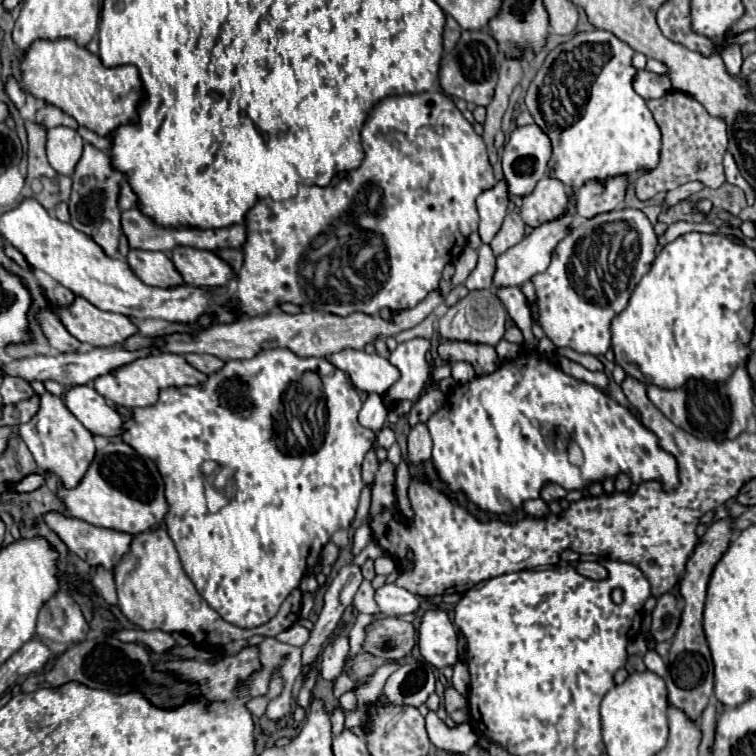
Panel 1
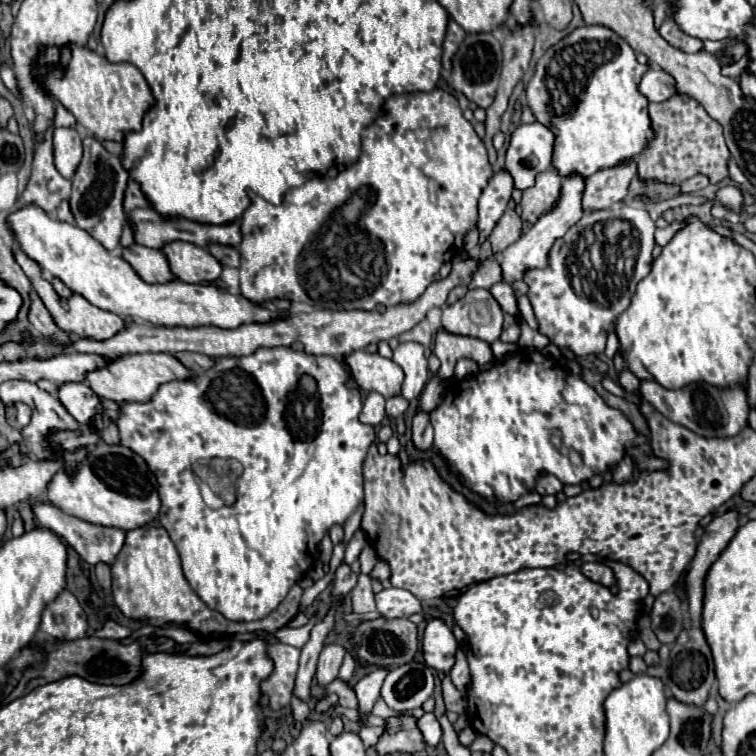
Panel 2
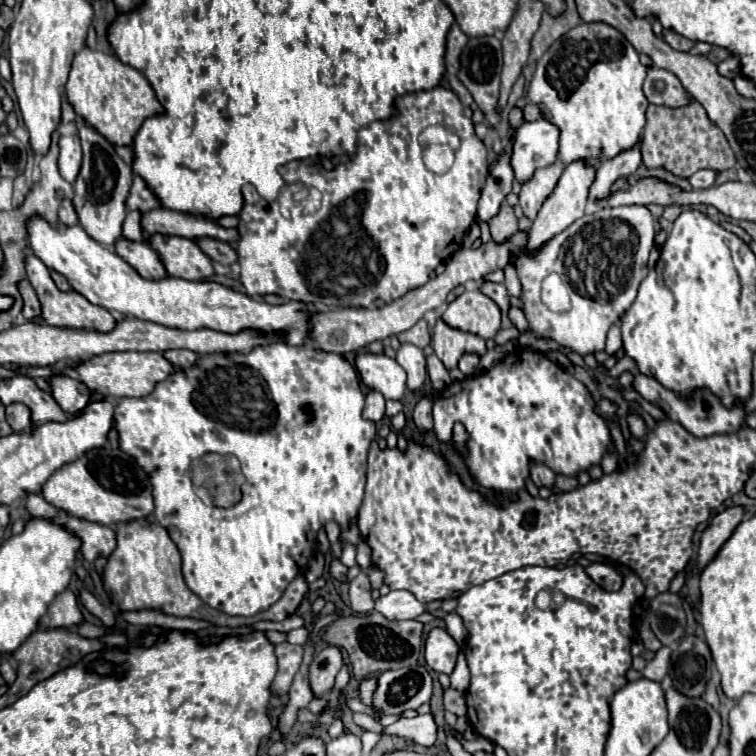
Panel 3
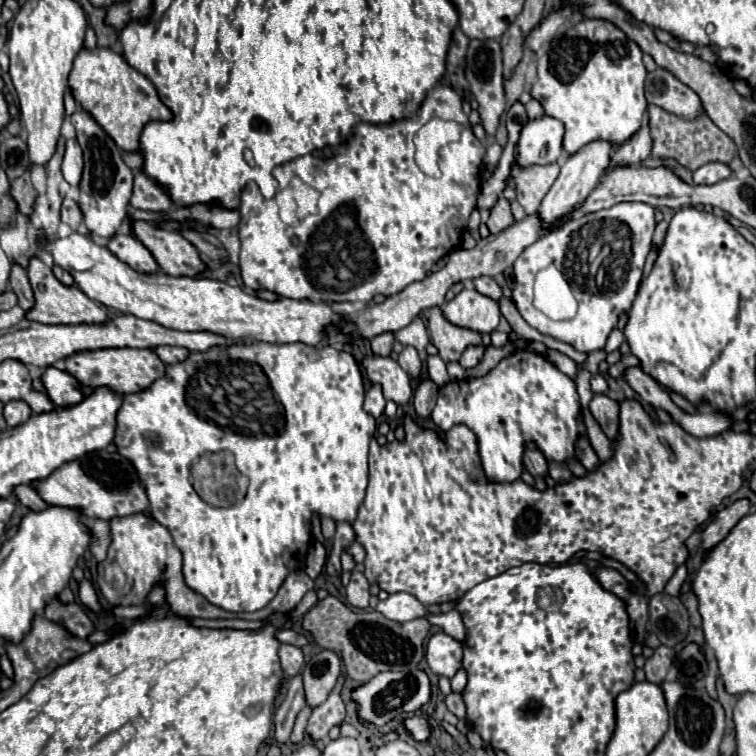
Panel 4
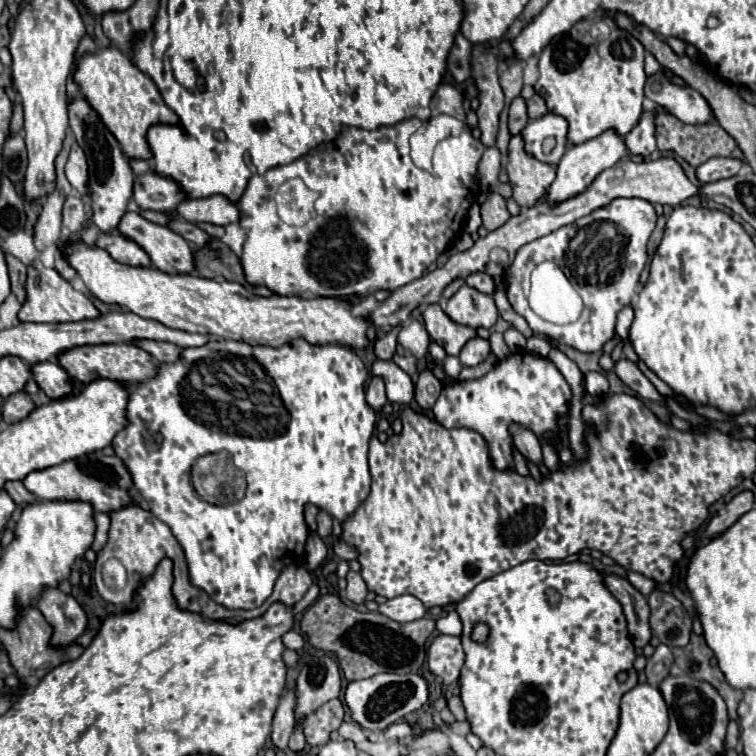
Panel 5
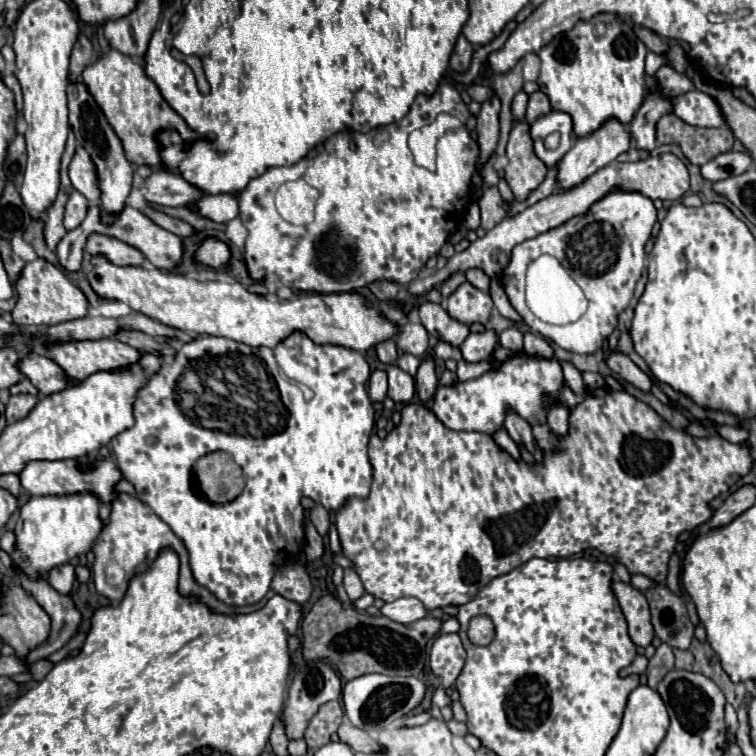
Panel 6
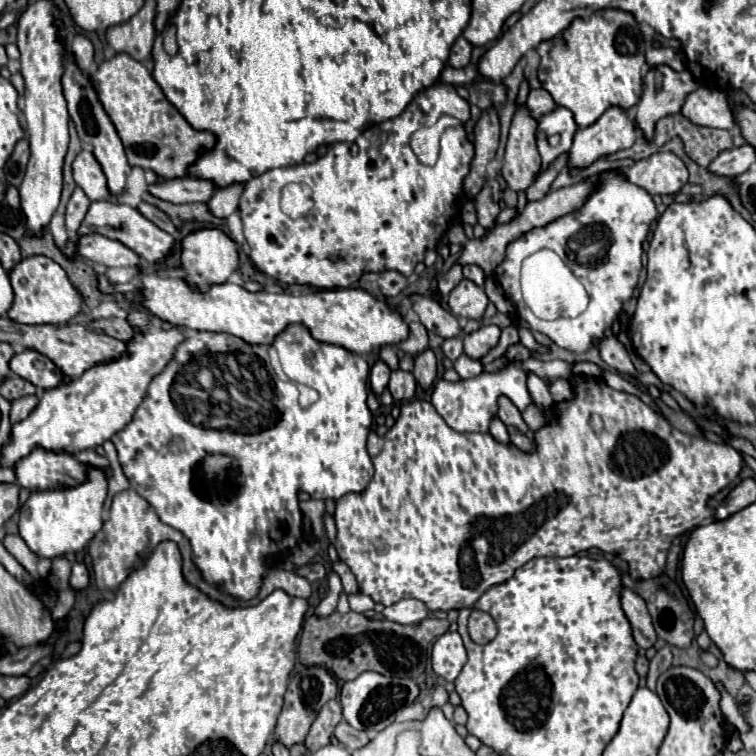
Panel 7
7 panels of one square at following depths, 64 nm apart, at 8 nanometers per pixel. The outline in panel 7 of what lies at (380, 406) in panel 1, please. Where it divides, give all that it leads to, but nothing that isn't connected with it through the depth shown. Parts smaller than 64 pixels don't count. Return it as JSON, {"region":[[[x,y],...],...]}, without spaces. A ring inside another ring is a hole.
{"region":[[[376,360],[370,370],[370,386],[374,394],[382,394],[382,390],[388,386],[388,380],[390,380],[390,368],[382,360]]]}

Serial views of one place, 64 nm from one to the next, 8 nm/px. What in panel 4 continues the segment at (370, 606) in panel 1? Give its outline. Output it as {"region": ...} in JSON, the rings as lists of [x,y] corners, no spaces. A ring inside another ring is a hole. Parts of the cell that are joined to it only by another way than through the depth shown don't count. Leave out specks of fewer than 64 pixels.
{"region":[[[352,572],[350,584],[346,586],[346,600],[356,606],[356,608],[368,608],[368,600],[370,600],[370,584],[364,578],[362,572]]]}

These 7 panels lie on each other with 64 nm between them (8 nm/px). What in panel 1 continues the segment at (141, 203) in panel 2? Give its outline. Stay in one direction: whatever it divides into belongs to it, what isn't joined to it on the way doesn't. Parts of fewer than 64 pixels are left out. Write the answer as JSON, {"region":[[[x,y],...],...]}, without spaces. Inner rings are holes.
{"region":[[[124,182],[124,184],[122,184],[122,190],[120,190],[120,208],[122,208],[122,210],[128,210],[128,208],[134,208],[136,204],[138,204],[136,194],[132,192],[130,184]]]}

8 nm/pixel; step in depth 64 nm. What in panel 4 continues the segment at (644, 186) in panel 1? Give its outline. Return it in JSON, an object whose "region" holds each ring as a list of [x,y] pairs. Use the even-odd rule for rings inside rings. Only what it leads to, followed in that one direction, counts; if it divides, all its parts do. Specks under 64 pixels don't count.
{"region":[[[650,106],[650,132],[654,140],[652,156],[656,158],[674,158],[688,170],[698,170],[700,166],[708,162],[732,162],[732,156],[736,154],[736,144],[706,116],[698,116],[696,120],[684,120],[676,114],[670,114],[662,110],[660,106]]]}

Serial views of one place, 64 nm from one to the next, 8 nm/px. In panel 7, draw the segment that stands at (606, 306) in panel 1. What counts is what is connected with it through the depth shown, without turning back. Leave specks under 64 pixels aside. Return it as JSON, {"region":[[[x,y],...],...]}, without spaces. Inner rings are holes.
{"region":[[[606,170],[600,174],[600,182],[592,190],[592,196],[588,196],[584,202],[584,208],[578,208],[568,216],[560,216],[560,220],[554,220],[542,228],[532,228],[524,232],[524,236],[512,240],[506,248],[502,264],[496,268],[496,280],[516,306],[520,320],[524,320],[530,330],[546,334],[560,348],[576,354],[586,352],[594,346],[592,342],[596,338],[606,334],[622,312],[624,302],[632,298],[634,286],[638,284],[642,272],[642,242],[646,240],[650,222],[656,216],[658,212],[654,200],[644,188],[628,182],[628,178],[616,170]],[[540,248],[554,250],[574,272],[578,272],[578,280],[586,286],[590,304],[576,318],[542,320],[524,304],[520,292],[520,264],[526,256]]]}

